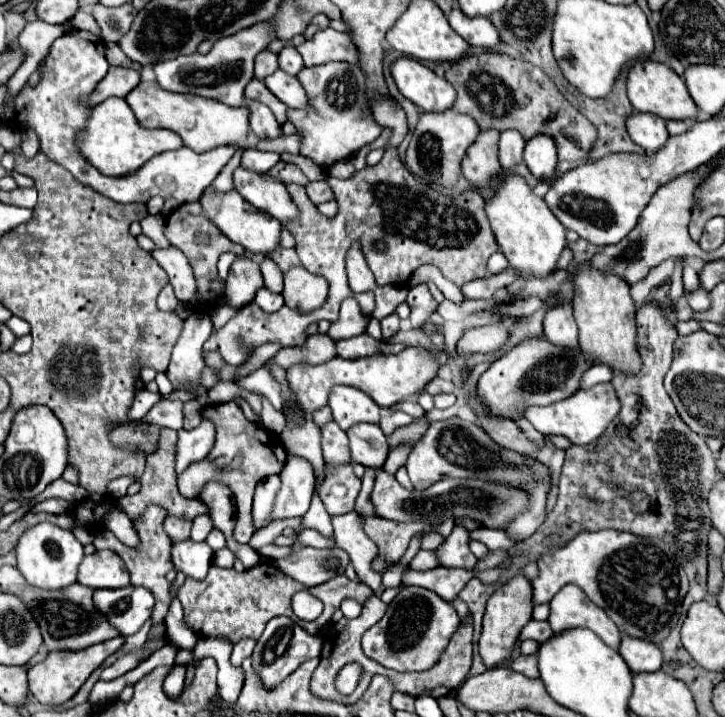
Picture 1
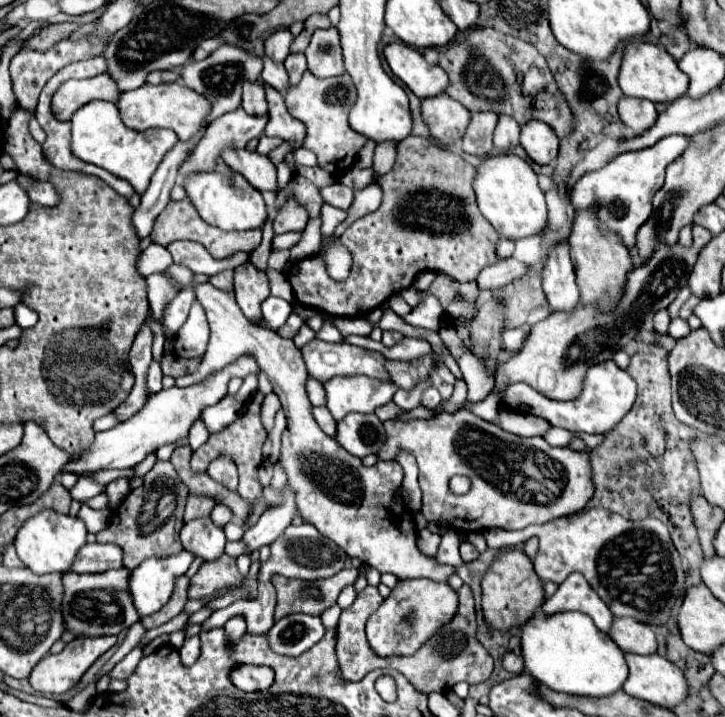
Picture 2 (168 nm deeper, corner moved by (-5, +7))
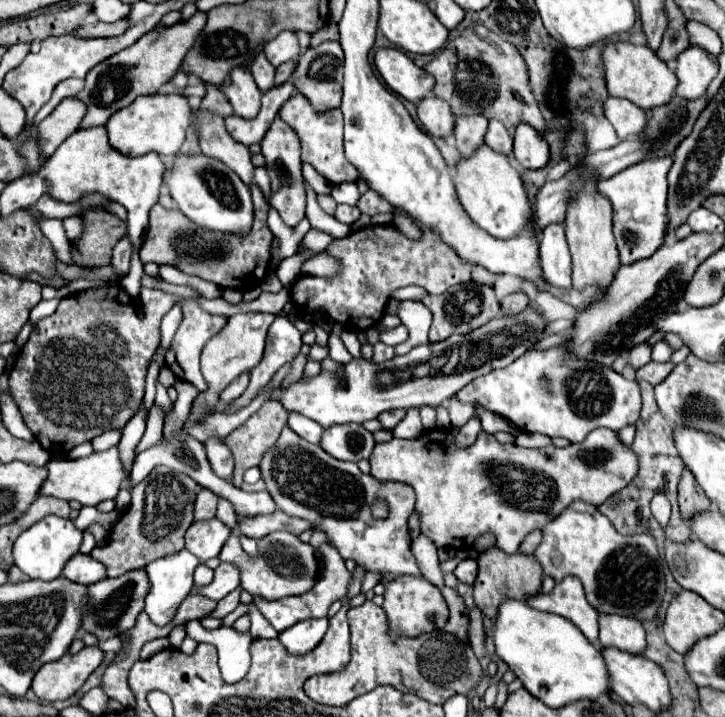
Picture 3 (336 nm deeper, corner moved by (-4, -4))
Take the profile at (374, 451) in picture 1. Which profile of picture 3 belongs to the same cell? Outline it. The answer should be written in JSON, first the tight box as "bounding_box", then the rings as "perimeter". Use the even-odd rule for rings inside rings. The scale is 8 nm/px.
{"bounding_box":[321,424,375,462],"perimeter":[[[337,424],[325,430],[325,436],[321,438],[321,448],[337,460],[359,462],[373,454],[375,440],[373,434],[361,424]]]}

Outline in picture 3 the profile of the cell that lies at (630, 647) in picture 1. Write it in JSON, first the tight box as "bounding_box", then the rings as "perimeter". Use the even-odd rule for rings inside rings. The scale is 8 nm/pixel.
{"bounding_box":[599,616,647,654],"perimeter":[[[599,616],[599,642],[603,648],[619,648],[629,654],[643,654],[647,648],[643,624],[625,616]]]}

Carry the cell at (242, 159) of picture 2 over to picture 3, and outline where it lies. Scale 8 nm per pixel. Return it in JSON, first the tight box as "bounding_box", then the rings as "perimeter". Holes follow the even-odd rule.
{"bounding_box":[193,116,255,186],"perimeter":[[[199,116],[201,124],[193,126],[199,136],[201,152],[209,158],[221,160],[225,166],[229,166],[247,186],[253,184],[253,172],[255,166],[251,162],[249,148],[243,144],[237,144],[229,132],[225,132],[223,120],[219,116]]]}

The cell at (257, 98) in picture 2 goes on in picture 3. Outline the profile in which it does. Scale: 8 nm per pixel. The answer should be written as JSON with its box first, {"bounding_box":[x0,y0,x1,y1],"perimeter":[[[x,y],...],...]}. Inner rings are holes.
{"bounding_box":[223,68,263,118],"perimeter":[[[245,68],[233,70],[229,80],[223,84],[223,90],[229,96],[229,102],[233,104],[233,110],[237,116],[241,116],[241,118],[257,116],[257,112],[261,108],[263,92],[257,88],[249,70],[245,70]]]}

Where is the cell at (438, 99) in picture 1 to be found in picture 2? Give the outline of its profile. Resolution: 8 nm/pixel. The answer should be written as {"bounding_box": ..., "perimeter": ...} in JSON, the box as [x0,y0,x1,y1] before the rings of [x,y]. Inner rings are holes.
{"bounding_box":[384,43,448,99],"perimeter":[[[390,43],[384,47],[384,57],[392,73],[406,83],[406,87],[420,99],[444,93],[448,75],[442,67],[430,65],[416,49],[404,43]]]}

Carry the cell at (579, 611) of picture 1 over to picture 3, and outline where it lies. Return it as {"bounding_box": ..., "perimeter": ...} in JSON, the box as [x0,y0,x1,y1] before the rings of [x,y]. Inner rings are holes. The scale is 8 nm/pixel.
{"bounding_box":[527,576,599,644],"perimeter":[[[567,576],[563,582],[555,584],[551,594],[537,594],[527,600],[527,604],[539,612],[559,614],[571,620],[593,644],[599,642],[599,614],[587,602],[583,584],[575,576]]]}

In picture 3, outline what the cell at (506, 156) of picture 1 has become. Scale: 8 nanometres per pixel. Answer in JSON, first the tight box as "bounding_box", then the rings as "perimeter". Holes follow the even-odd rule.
{"bounding_box":[485,120,513,156],"perimeter":[[[489,120],[489,130],[485,134],[485,144],[499,154],[509,156],[513,152],[513,138],[499,120]]]}

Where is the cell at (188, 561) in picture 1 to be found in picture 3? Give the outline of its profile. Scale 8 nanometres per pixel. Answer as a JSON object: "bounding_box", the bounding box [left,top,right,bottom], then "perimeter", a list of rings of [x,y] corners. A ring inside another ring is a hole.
{"bounding_box":[185,518,231,562],"perimeter":[[[217,518],[193,522],[189,526],[189,530],[185,532],[185,550],[189,550],[201,562],[207,562],[207,560],[219,556],[229,534],[231,534],[231,530]]]}

